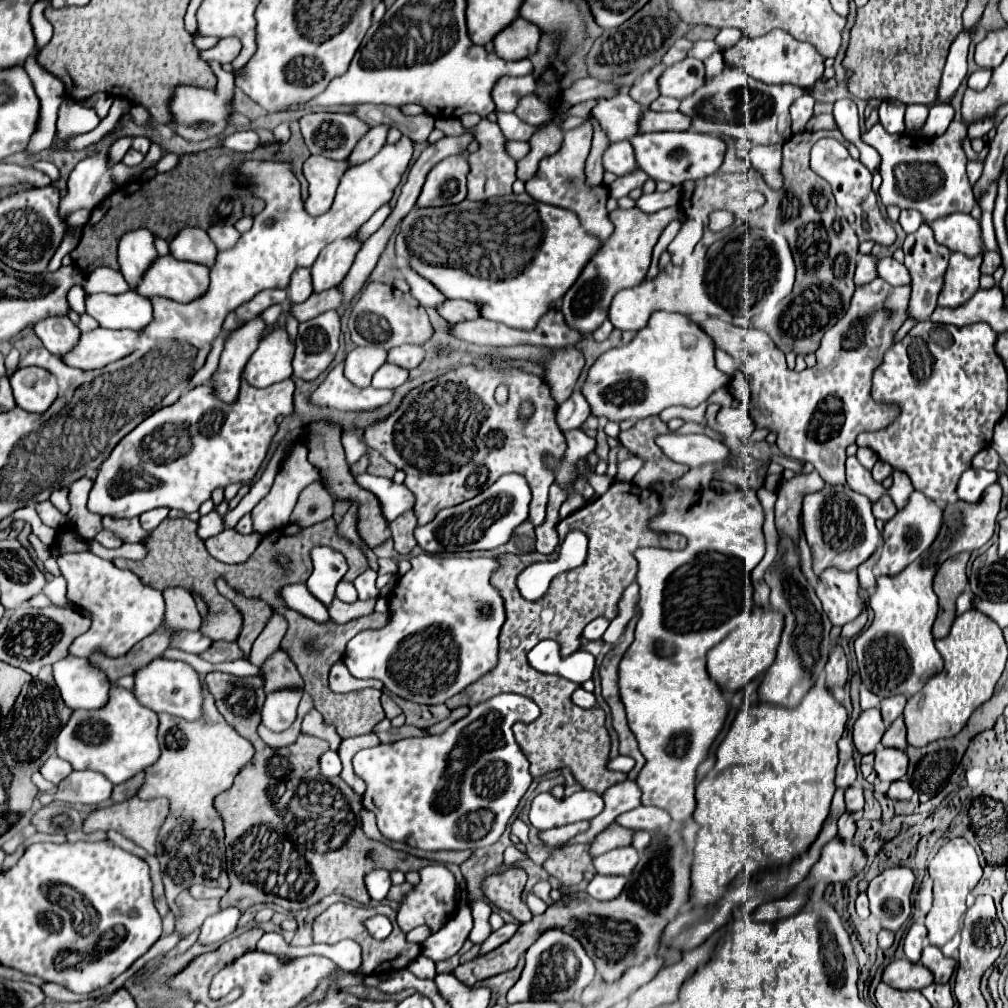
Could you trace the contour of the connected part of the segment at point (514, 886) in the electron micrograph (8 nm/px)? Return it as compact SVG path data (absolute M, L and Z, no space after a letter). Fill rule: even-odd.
M508 867L506 871L498 871L488 875L482 881L482 893L486 901L494 907L508 911L518 923L526 923L532 919L530 909L522 902L522 892L526 885L526 871L522 867Z

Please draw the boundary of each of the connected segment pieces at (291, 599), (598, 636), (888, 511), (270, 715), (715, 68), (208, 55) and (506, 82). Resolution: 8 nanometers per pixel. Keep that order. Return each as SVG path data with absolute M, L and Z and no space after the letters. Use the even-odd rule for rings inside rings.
M286 585L282 589L282 599L286 603L290 603L290 607L318 623L326 621L328 619L328 611L326 611L326 605L322 601L318 601L306 585Z
M598 617L598 619L594 619L594 621L590 621L588 625L586 625L586 629L584 629L584 637L586 639L590 639L590 641L602 641L602 635L604 635L604 631L608 629L608 619L604 619L604 617Z
M882 497L880 501L876 501L876 503L872 505L872 513L874 513L876 519L880 519L880 521L886 523L888 519L894 517L894 513L898 513L898 509L894 507L894 503L892 503L890 497Z
M276 691L268 693L266 703L262 707L262 725L272 731L286 731L294 719L300 703L300 691Z
M714 53L712 57L708 57L704 65L706 65L706 75L710 79L714 79L714 75L720 75L724 71L724 57L722 57L722 53Z
M224 37L220 39L214 47L206 49L202 53L202 57L206 61L218 61L218 63L232 63L232 59L236 59L240 53L240 41L234 37Z
M526 75L526 77L502 77L494 91L492 99L496 103L496 111L500 113L512 113L514 107L518 105L518 99L532 95L536 91L536 77Z

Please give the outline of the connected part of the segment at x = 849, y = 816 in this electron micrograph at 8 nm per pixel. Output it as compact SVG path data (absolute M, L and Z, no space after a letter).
M844 813L840 819L838 819L838 837L846 839L846 843L852 841L856 833L856 821L854 821L854 813Z

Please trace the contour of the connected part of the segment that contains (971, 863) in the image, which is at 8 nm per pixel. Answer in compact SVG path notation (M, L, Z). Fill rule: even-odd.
M956 837L950 839L930 861L930 877L934 881L934 905L930 913L926 915L926 927L928 927L928 941L936 947L946 945L960 929L960 921L966 913L966 895L976 887L976 883L982 877L982 867L978 861L978 855L974 847L964 839Z

